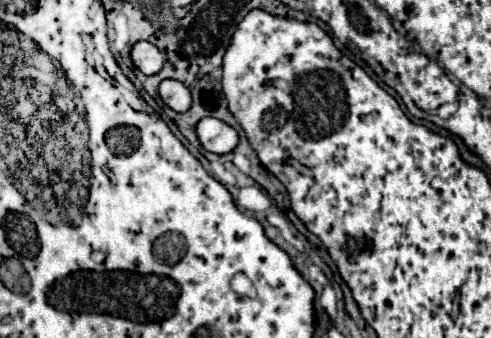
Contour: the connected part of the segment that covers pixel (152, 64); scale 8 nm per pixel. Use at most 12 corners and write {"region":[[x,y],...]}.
{"region":[[138,41],[132,61],[144,75],[164,65],[164,55],[150,41]]}

